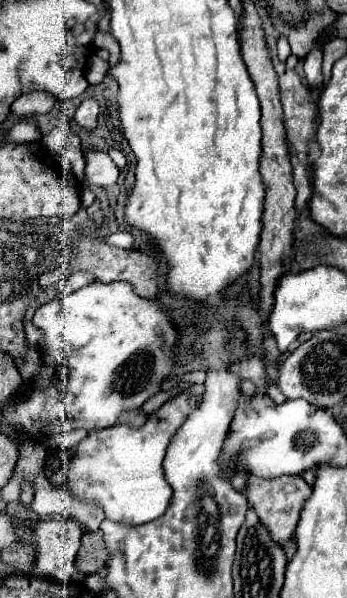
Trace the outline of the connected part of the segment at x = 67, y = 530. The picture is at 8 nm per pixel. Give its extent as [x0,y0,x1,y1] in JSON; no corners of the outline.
[33,520,85,582]

